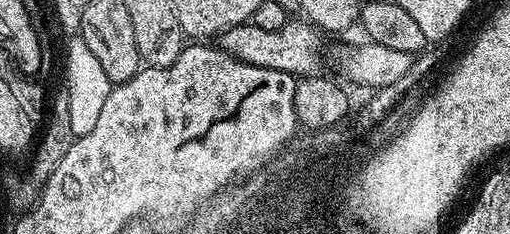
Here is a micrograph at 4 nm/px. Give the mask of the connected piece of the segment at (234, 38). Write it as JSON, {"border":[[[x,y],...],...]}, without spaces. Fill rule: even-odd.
{"border":[[[305,19],[287,20],[280,31],[264,31],[264,27],[256,27],[253,23],[237,25],[221,34],[220,45],[227,53],[256,67],[268,67],[272,71],[291,73],[296,79],[321,74],[322,37],[317,25],[311,25]]]}

